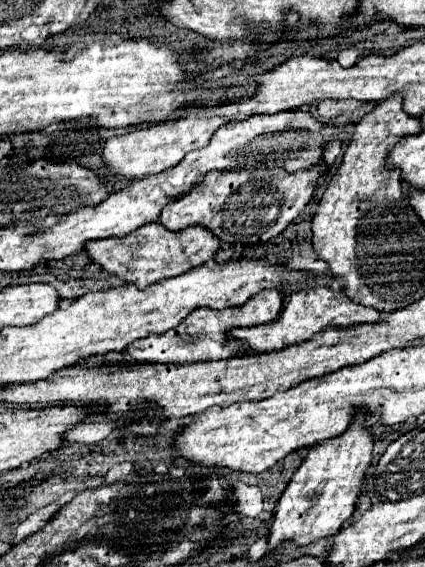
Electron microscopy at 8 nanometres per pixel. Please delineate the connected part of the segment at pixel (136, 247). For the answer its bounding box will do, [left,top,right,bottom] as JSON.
[85,223,221,289]

